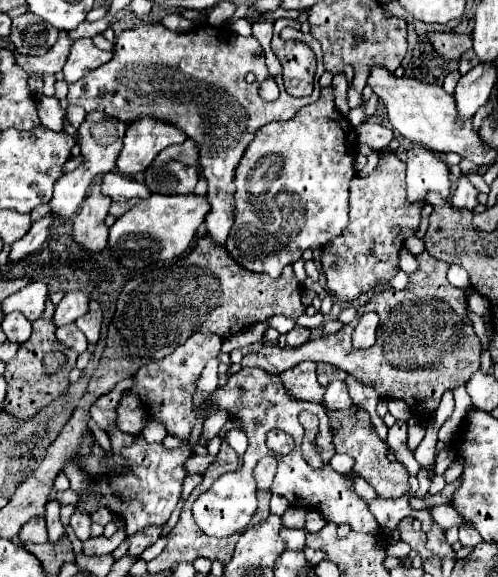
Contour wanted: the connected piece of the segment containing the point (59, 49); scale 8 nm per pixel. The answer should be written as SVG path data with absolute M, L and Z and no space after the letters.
M60 31L58 41L54 43L54 47L48 53L40 55L40 57L26 57L26 55L16 53L16 61L28 75L34 75L34 73L38 73L38 75L54 75L54 73L62 71L72 43L74 41L68 37L68 31Z

